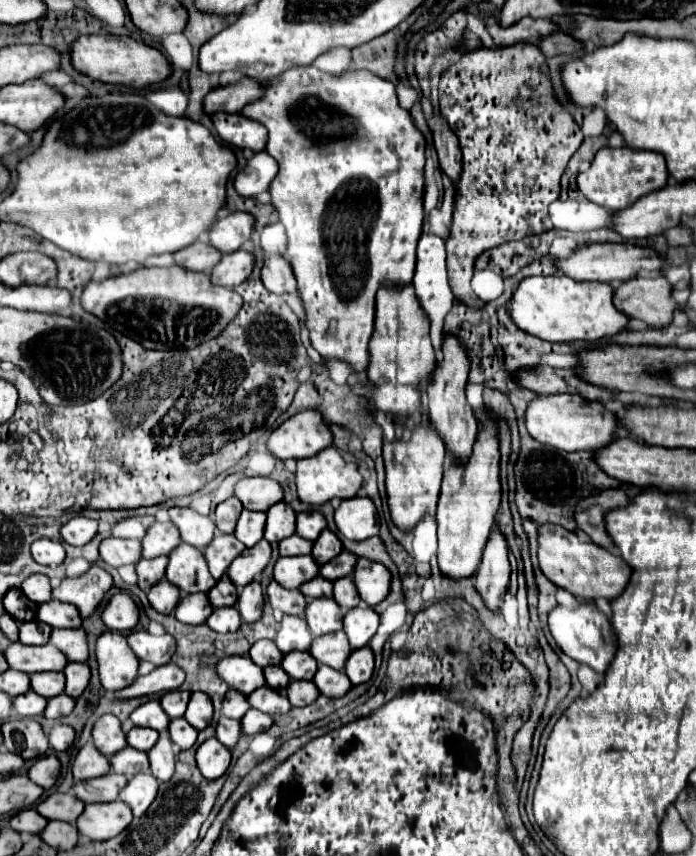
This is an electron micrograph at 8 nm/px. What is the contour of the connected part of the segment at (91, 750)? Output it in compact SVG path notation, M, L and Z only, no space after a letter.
M87 743L85 747L79 749L79 753L73 761L73 777L75 777L75 781L95 779L95 777L107 775L109 767L111 767L109 759L93 743Z

